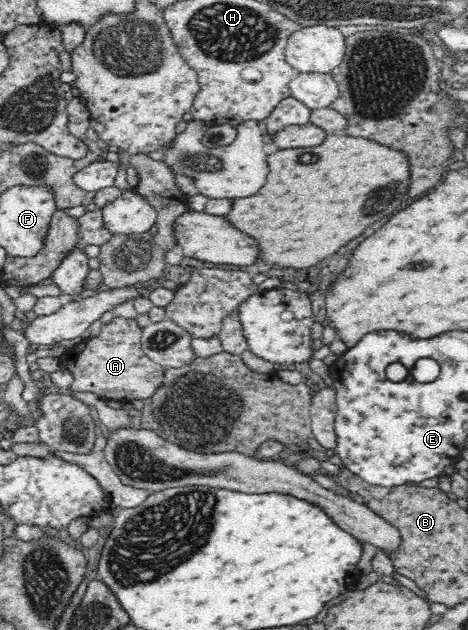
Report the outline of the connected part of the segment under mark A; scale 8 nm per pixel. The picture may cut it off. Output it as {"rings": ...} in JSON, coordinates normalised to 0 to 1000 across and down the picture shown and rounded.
{"rings":[[[244,503],[218,516],[216,527],[201,537],[177,540],[130,563],[126,571],[156,592],[156,622],[201,622],[216,633],[259,638],[327,630],[350,606],[355,584],[333,578],[301,552],[301,517],[288,505]]]}

